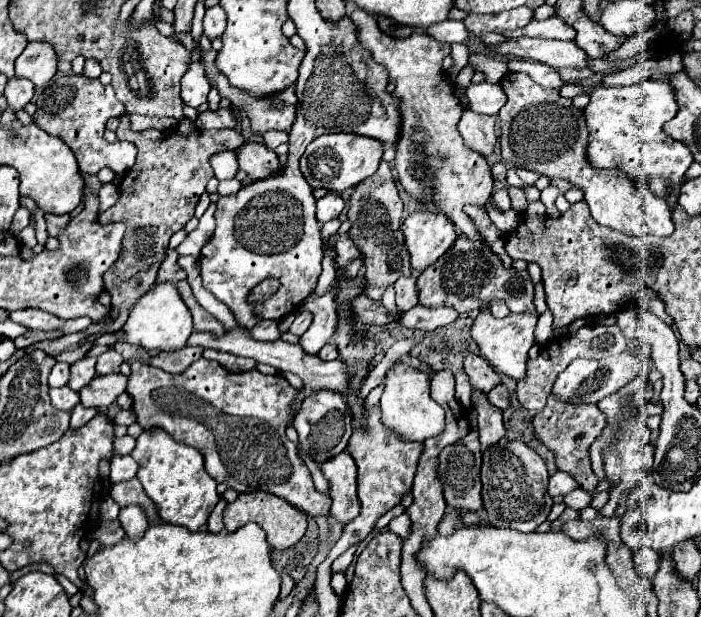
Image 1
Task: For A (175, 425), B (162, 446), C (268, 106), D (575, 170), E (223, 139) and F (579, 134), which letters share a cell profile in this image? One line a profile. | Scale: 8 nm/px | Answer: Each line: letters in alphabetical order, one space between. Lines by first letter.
A
B
C
D F
E

